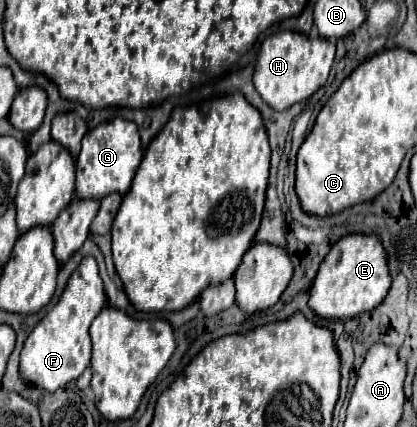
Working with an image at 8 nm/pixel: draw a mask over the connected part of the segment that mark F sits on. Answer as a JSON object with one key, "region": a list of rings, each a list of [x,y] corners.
{"region":[[[86,256],[76,272],[70,276],[64,294],[56,302],[56,306],[36,324],[30,336],[24,342],[24,350],[20,354],[20,378],[26,384],[36,388],[44,388],[48,392],[56,392],[66,384],[74,382],[90,364],[90,334],[88,328],[98,312],[106,304],[104,284],[98,274],[98,264],[92,256]]]}

